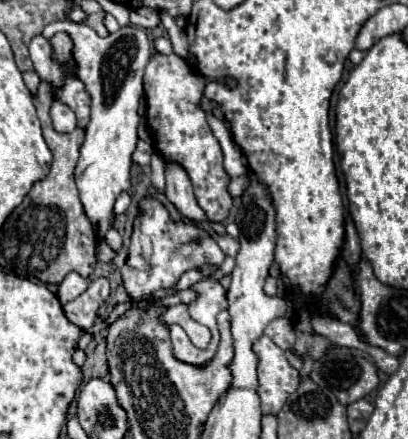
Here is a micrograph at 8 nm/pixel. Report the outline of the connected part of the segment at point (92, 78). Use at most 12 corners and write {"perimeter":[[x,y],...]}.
{"perimeter":[[70,21],[92,116],[74,172],[98,238],[130,188],[146,30]]}

